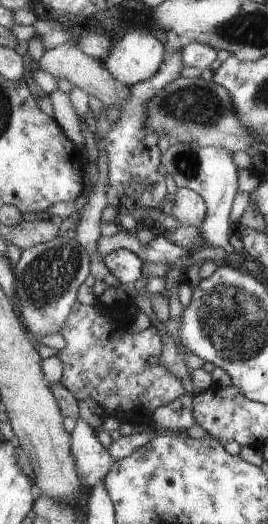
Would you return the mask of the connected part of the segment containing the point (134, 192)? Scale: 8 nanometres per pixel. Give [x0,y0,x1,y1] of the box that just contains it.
[105,47,186,211]

